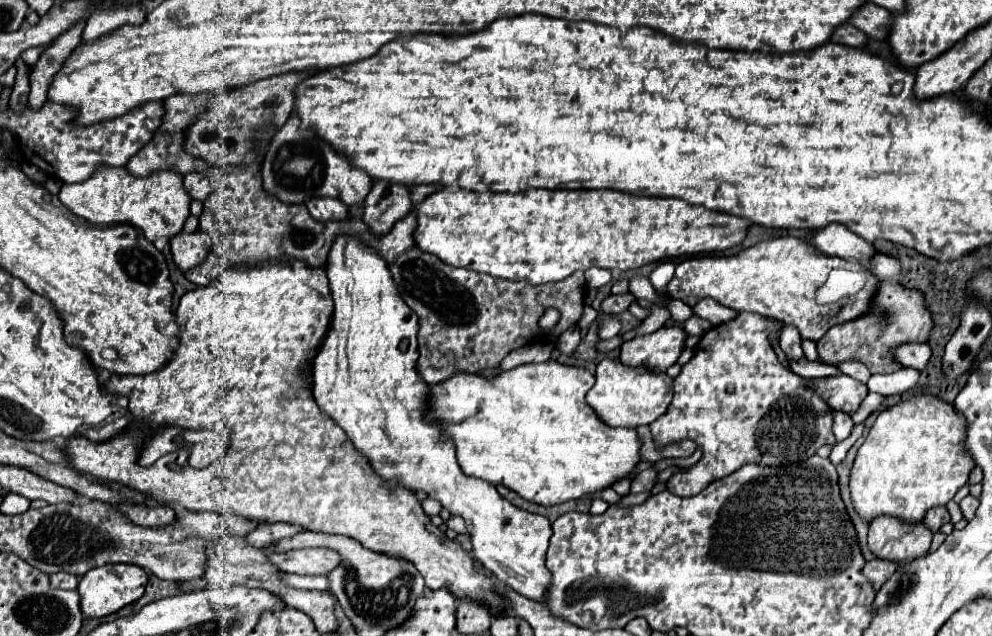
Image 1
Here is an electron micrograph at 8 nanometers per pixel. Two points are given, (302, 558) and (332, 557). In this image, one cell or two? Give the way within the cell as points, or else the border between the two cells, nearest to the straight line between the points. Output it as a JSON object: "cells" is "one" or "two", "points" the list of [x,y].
{"cells":"one","points":[[318,562]]}

